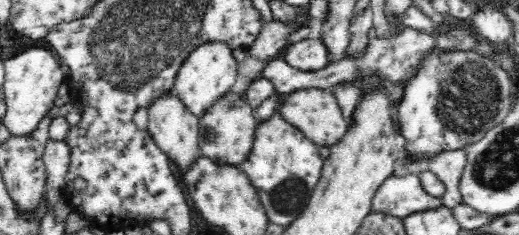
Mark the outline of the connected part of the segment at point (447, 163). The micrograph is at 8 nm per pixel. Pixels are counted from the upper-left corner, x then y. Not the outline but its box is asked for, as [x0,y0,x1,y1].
[424,150,465,208]

